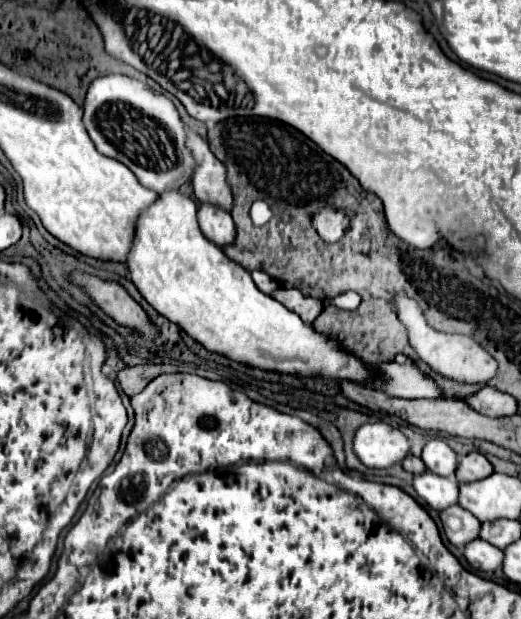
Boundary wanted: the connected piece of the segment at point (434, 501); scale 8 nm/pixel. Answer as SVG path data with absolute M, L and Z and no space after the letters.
M422 472L412 478L416 494L434 510L444 510L458 502L458 480L444 478L432 472Z

